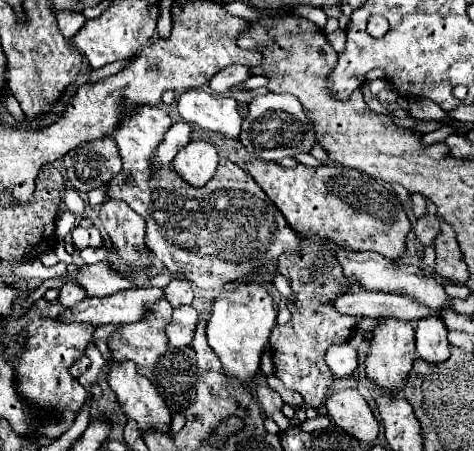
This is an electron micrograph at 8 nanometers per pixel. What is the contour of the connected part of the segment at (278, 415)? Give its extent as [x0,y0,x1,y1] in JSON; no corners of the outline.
[255,371,291,431]

